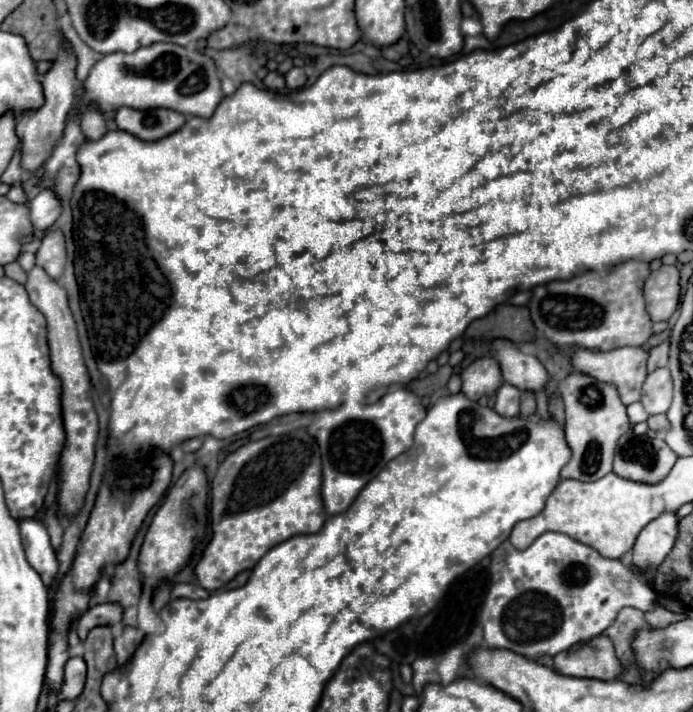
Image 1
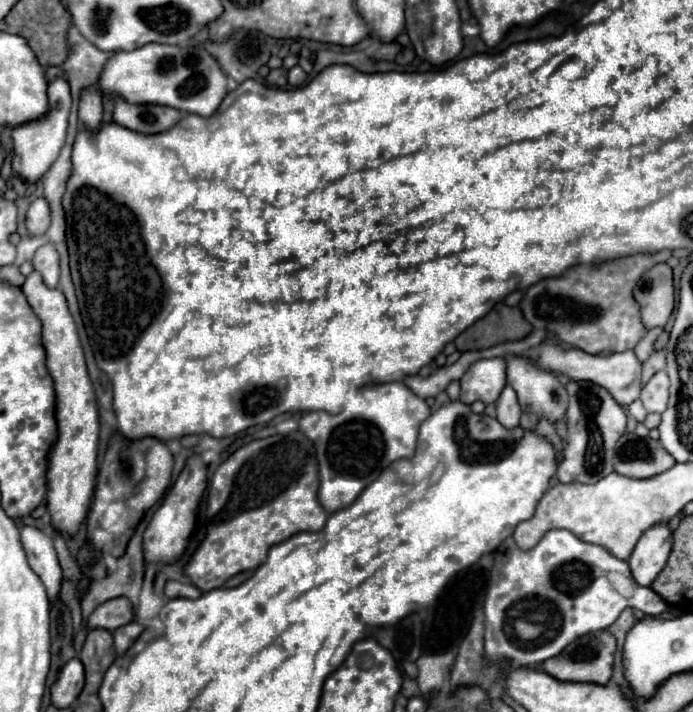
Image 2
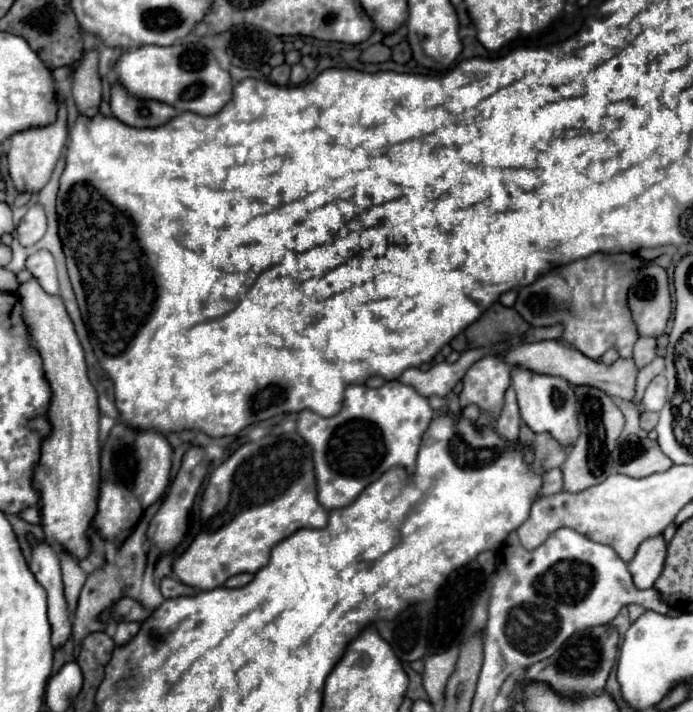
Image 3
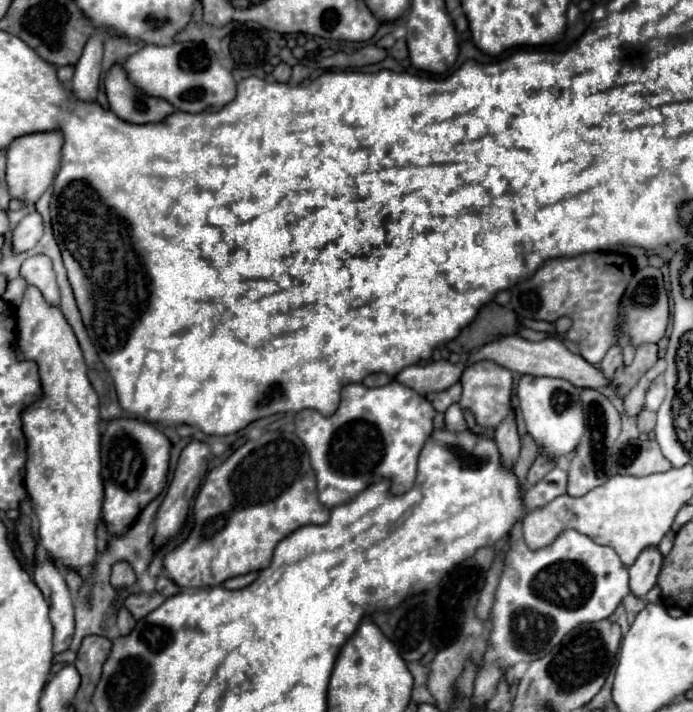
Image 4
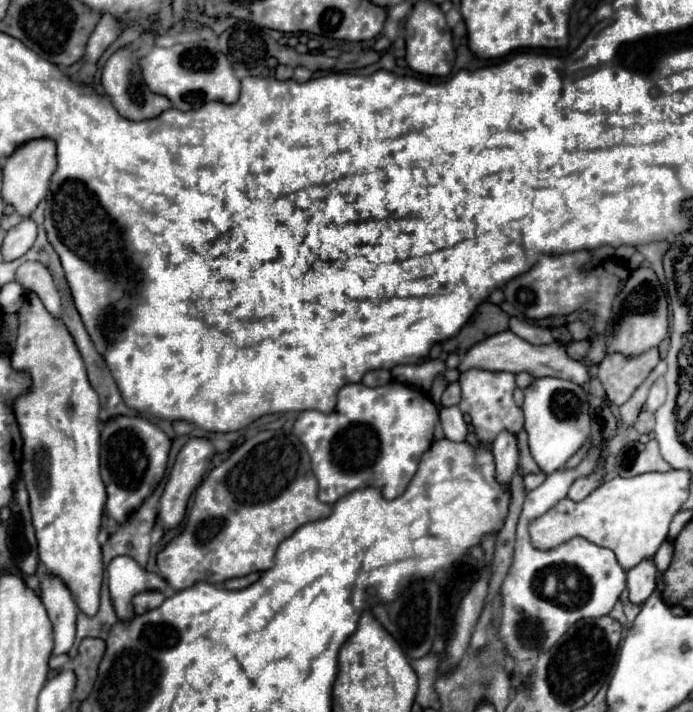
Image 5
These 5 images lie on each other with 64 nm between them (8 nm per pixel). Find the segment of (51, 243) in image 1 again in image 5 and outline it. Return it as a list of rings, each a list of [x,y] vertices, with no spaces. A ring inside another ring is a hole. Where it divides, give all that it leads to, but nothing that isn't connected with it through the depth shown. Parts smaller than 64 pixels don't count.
[[[38,260],[24,262],[16,272],[16,282],[20,282],[24,288],[36,292],[48,312],[52,312],[56,318],[60,318],[60,294],[54,286],[52,274],[48,272],[48,266]]]

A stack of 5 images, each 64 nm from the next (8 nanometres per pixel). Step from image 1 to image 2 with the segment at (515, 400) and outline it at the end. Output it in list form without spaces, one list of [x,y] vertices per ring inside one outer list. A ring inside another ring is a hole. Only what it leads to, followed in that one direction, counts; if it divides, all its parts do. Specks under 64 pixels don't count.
[[[506,386],[500,394],[500,398],[496,400],[496,418],[506,426],[506,428],[514,428],[518,426],[522,408],[518,402],[518,396],[514,392],[512,386]]]

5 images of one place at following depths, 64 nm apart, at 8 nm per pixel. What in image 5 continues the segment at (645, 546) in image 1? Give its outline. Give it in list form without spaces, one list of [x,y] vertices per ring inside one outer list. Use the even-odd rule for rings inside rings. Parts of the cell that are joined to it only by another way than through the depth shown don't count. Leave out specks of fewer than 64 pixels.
[[[644,558],[640,564],[628,570],[630,602],[642,604],[656,588],[656,564],[654,558]]]

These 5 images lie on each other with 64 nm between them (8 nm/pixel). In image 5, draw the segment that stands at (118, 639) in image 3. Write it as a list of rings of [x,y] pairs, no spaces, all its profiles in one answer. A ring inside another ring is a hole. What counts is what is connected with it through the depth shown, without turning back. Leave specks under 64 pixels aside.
[[[128,556],[114,558],[108,566],[108,574],[110,574],[112,602],[114,602],[118,620],[132,620],[134,618],[134,608],[132,608],[130,600],[138,592],[158,590],[164,594],[172,594],[172,588],[168,586],[168,582],[160,574],[146,572]]]

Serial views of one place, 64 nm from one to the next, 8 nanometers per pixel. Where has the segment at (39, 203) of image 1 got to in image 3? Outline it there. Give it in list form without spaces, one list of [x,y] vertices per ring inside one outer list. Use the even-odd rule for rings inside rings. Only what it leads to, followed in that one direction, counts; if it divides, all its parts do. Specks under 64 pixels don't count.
[[[36,202],[28,208],[26,216],[16,228],[16,234],[24,246],[30,246],[30,244],[36,244],[44,236],[44,232],[46,232],[46,214],[44,214],[44,208]]]

